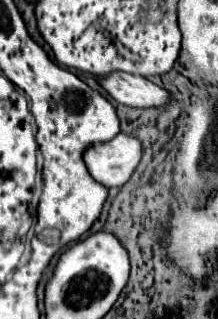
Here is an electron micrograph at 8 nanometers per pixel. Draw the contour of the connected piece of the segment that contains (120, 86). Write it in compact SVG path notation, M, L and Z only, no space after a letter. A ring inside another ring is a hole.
M114 71L102 79L102 87L122 105L128 107L164 107L170 103L170 93L138 75Z

